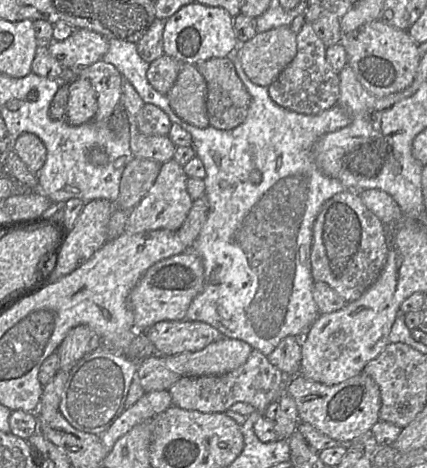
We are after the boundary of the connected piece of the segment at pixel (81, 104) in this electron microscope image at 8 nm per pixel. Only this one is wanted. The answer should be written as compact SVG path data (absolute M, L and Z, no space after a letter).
M76 78L69 85L66 120L72 125L91 121L98 109L97 94L86 78Z

